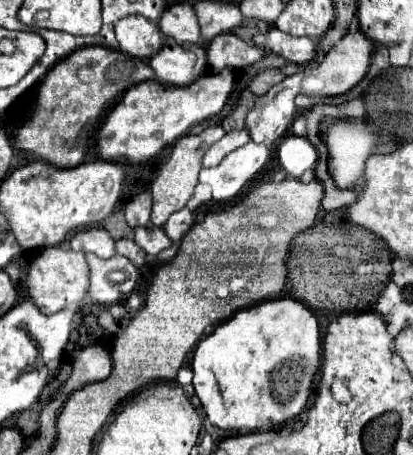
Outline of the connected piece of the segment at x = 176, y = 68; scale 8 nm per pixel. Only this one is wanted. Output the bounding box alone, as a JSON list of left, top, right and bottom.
[150,39,206,85]

